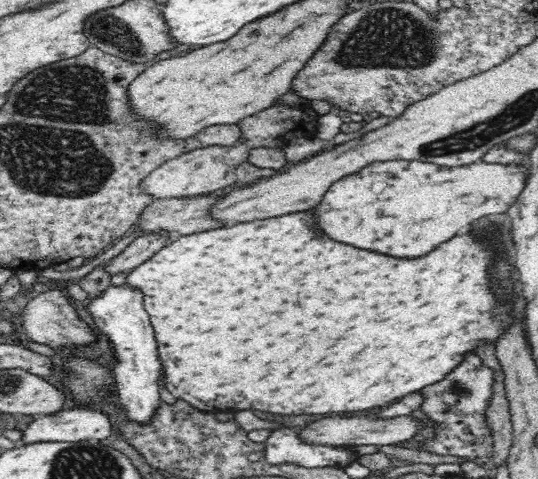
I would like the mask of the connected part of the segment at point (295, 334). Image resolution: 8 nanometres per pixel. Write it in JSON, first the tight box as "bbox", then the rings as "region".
{"bbox":[126,212,512,416],"region":[[[298,212],[298,214],[280,216],[280,218],[266,218],[262,222],[260,220],[254,220],[254,222],[244,222],[244,224],[236,224],[236,226],[232,227],[222,227],[201,233],[175,236],[168,246],[164,246],[162,250],[153,254],[152,258],[149,258],[146,262],[139,264],[130,271],[126,279],[126,286],[138,288],[138,290],[142,290],[146,294],[144,296],[144,308],[150,314],[150,320],[152,320],[152,326],[154,326],[154,332],[156,332],[156,340],[158,340],[160,358],[162,358],[162,364],[166,366],[164,368],[164,372],[166,372],[166,388],[176,396],[176,399],[182,398],[182,400],[198,408],[198,410],[213,413],[228,412],[230,410],[250,410],[250,408],[252,410],[270,412],[270,414],[286,414],[286,416],[292,416],[292,414],[294,416],[300,416],[300,414],[328,414],[328,412],[346,413],[356,412],[356,410],[370,410],[370,408],[376,408],[376,406],[384,406],[384,404],[388,404],[392,400],[398,400],[398,398],[402,398],[406,394],[420,391],[425,386],[430,386],[446,378],[446,375],[450,374],[462,362],[462,358],[466,356],[466,352],[473,352],[476,350],[476,346],[486,344],[486,342],[492,342],[492,345],[494,345],[496,340],[504,334],[504,330],[512,324],[512,303],[500,305],[496,301],[495,288],[491,286],[490,268],[492,268],[492,264],[498,258],[508,258],[508,251],[508,247],[485,246],[481,240],[468,238],[468,236],[462,234],[462,236],[454,236],[450,242],[444,242],[442,246],[434,248],[432,254],[426,254],[426,258],[414,258],[414,260],[412,258],[390,258],[390,256],[384,256],[384,254],[376,254],[372,250],[358,250],[354,246],[346,246],[342,242],[334,242],[334,240],[326,238],[326,234],[322,234],[322,230],[316,226],[316,220],[314,220],[314,214],[312,212]]]}

